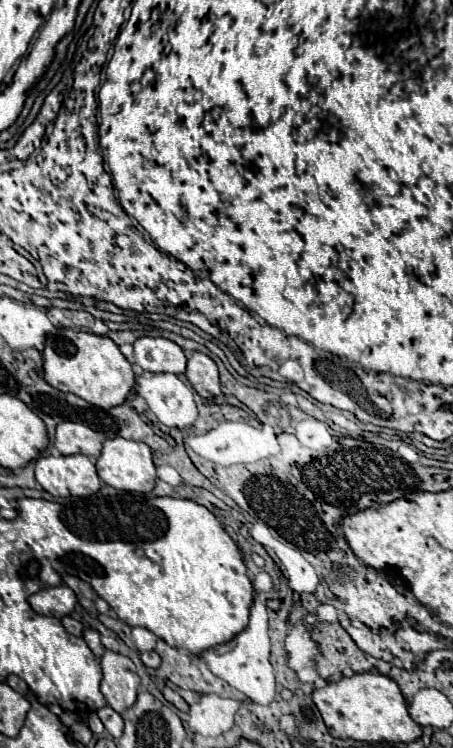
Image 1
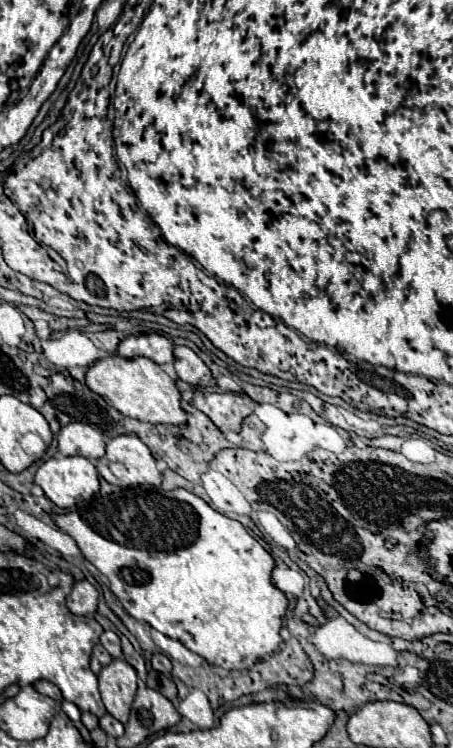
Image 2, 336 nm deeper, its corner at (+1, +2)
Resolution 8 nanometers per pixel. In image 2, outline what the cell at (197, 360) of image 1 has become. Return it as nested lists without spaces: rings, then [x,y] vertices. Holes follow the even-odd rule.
[[[175,346],[175,370],[177,376],[191,384],[191,386],[209,386],[213,382],[211,370],[205,366],[205,362],[187,346]]]

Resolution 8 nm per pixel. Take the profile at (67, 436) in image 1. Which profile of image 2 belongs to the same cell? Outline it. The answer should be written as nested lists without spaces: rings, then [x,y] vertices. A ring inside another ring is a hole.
[[[81,422],[63,426],[57,440],[59,440],[59,452],[63,456],[85,456],[89,460],[101,458],[107,446],[101,430]]]

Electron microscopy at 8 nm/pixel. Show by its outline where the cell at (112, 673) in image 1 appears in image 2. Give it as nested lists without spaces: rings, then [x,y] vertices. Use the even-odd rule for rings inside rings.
[[[123,658],[113,660],[99,674],[99,690],[107,712],[121,724],[127,724],[131,702],[137,690],[137,672]]]

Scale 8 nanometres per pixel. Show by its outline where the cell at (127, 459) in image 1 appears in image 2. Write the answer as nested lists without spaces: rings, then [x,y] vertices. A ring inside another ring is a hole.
[[[135,434],[111,438],[105,456],[97,460],[97,470],[113,486],[161,484],[155,458]]]

